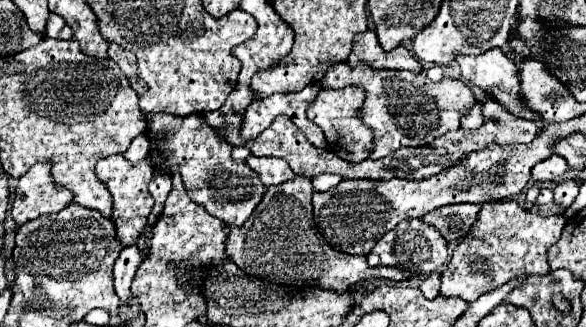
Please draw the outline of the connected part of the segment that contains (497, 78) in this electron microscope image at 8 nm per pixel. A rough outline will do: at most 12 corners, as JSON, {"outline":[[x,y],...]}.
{"outline":[[494,48],[458,54],[464,80],[492,94],[514,116],[538,116],[518,96],[518,66]]}

